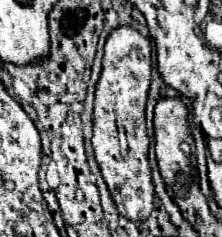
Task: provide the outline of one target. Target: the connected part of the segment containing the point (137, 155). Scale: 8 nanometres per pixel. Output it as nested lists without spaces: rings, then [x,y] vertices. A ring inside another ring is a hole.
[[[131,26],[115,28],[105,42],[103,70],[95,86],[93,152],[117,212],[129,220],[147,220],[153,212],[153,182],[147,162],[145,102],[151,82],[151,42]]]

